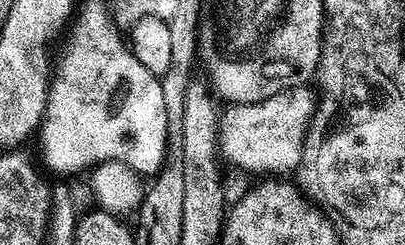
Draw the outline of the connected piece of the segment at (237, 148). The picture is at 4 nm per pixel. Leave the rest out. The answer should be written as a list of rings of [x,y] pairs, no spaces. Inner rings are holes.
[[[307,85],[283,90],[260,102],[237,102],[227,107],[228,111],[218,118],[218,150],[225,163],[233,162],[240,170],[253,170],[260,176],[284,176],[295,171],[300,162],[303,149],[303,135],[314,109],[314,100],[310,98]]]

